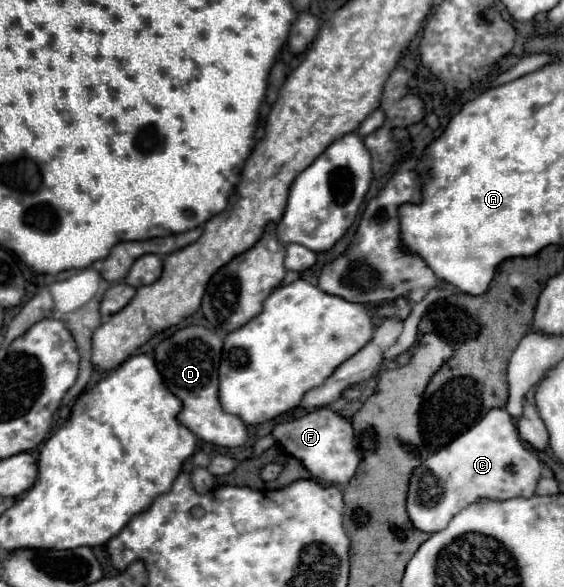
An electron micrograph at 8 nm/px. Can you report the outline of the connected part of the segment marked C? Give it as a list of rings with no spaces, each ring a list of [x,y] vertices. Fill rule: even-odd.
[[[491,409],[475,427],[427,457],[413,471],[406,499],[407,513],[419,531],[435,533],[445,529],[459,511],[481,497],[531,497],[539,475],[541,463],[537,455],[521,443],[511,415],[505,409]]]

